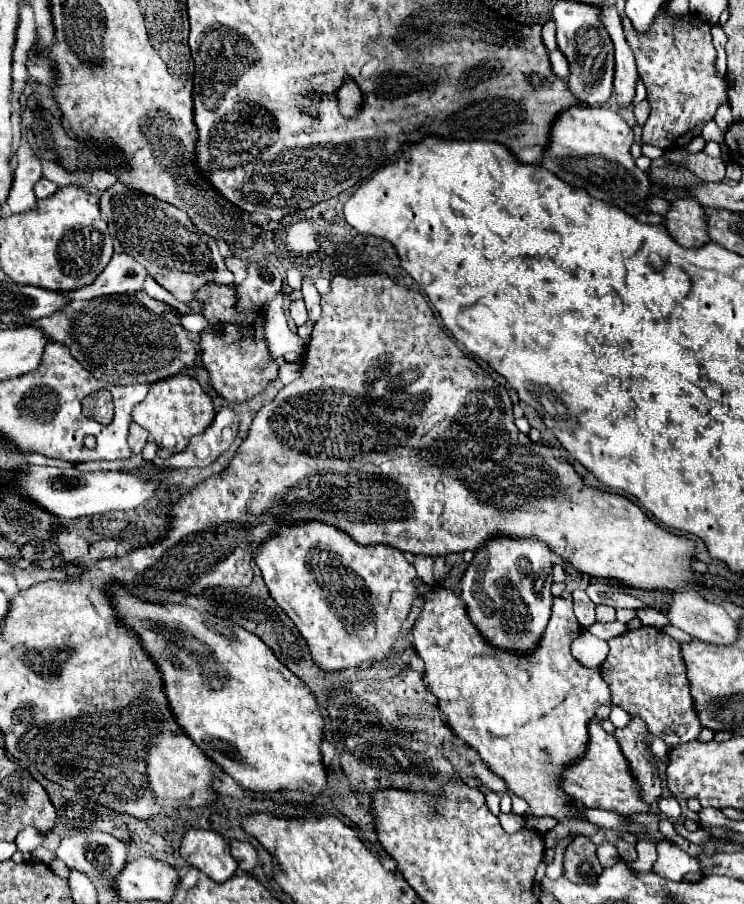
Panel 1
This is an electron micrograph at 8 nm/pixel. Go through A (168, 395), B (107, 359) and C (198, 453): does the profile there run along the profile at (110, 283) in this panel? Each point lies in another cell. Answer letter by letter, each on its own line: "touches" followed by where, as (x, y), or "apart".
A: apart
B: touches (106, 295)
C: apart

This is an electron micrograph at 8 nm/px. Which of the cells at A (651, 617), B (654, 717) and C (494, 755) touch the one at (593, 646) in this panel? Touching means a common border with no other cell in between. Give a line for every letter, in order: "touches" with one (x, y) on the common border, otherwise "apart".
A: apart
B: touches (607, 653)
C: touches (576, 658)

